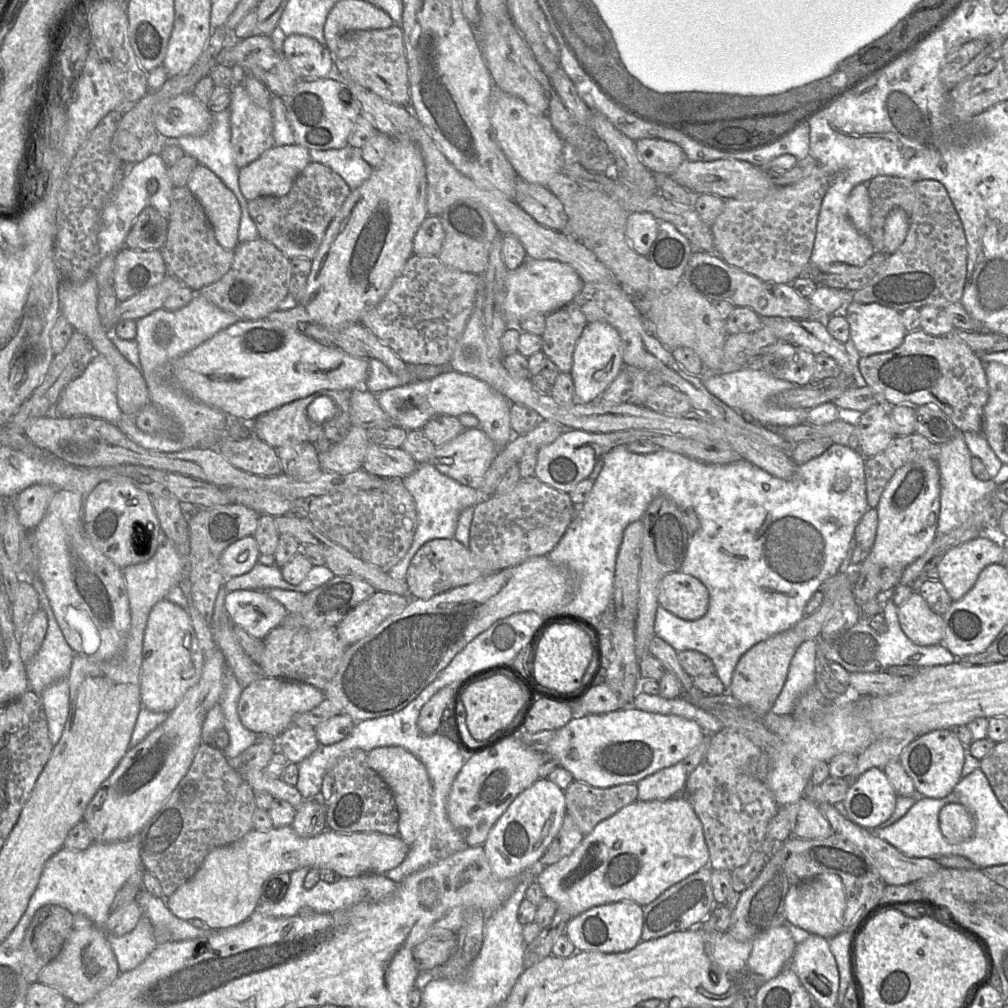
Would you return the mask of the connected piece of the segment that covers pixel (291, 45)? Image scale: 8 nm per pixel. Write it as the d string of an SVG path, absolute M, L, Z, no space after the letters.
M308 36L285 37L283 54L293 72L302 80L325 79L333 67L329 49Z

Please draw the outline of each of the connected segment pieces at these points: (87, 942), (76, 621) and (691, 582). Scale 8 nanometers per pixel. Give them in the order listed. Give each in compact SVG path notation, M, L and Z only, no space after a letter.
M73 915L73 927L61 952L40 971L37 981L59 991L69 1003L82 1005L93 999L120 974L105 932L84 915Z
M59 489L41 522L32 531L36 539L41 580L53 613L64 637L75 654L102 662L117 657L123 650L131 623L128 591L123 569L96 549L85 535L85 502L77 492Z
M681 571L666 575L658 589L659 605L686 621L705 616L709 607L709 592L705 585Z

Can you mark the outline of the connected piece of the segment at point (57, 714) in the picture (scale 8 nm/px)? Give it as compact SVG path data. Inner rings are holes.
M68 678L48 686L41 694L48 723L49 739L53 746L59 742L70 712Z

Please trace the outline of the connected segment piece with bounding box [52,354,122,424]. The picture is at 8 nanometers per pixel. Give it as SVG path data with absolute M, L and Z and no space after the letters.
M99 354L93 359L80 377L73 379L62 391L54 406L56 417L93 417L117 423L122 416L117 401L117 376L108 360Z

